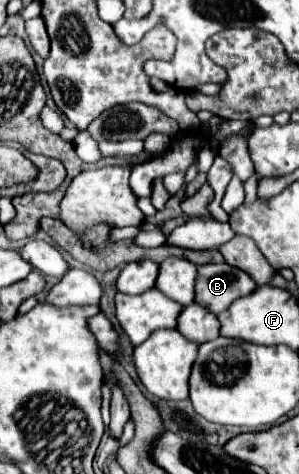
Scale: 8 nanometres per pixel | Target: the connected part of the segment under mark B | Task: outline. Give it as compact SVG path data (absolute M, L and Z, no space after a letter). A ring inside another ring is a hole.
M227 263L201 265L195 281L195 303L219 315L235 299L249 295L255 287L255 281L247 273Z

